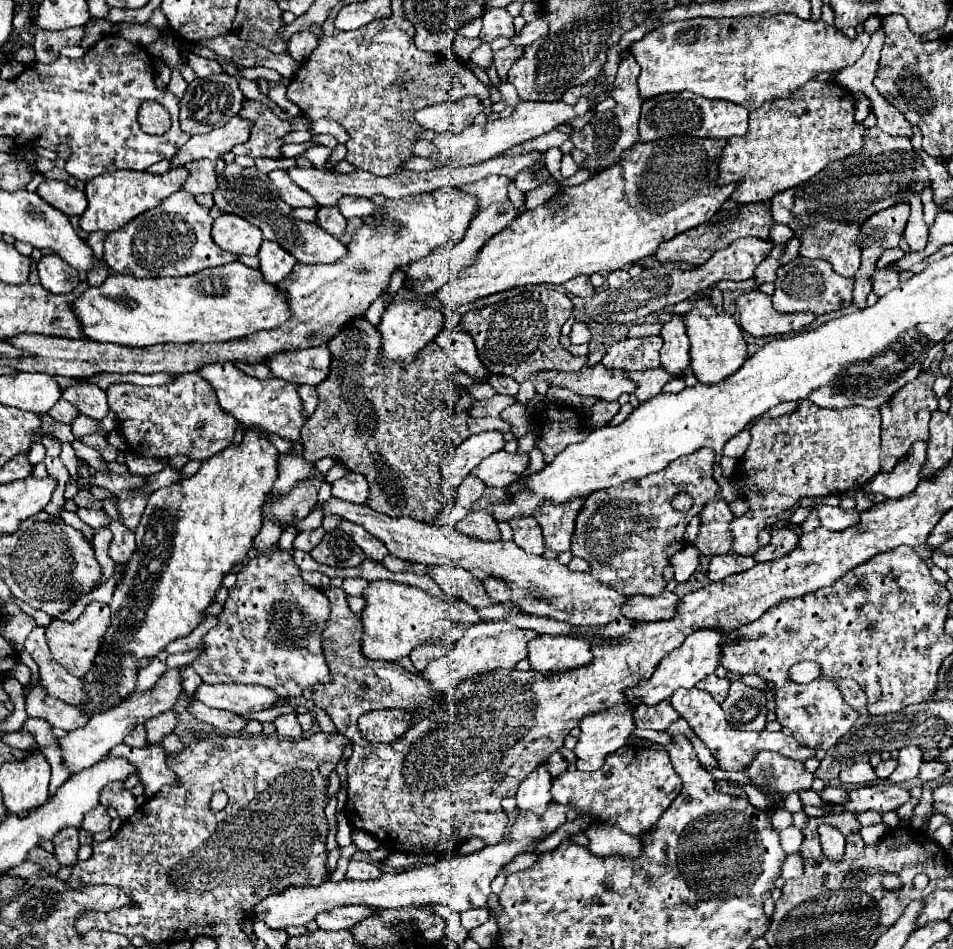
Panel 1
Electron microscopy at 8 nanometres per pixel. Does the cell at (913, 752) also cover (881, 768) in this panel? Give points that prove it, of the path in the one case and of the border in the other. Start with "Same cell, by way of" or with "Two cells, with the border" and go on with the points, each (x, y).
Two cells, with the border (888, 780), (889, 776), (891, 776), (891, 774), (897, 769), (897, 759)

